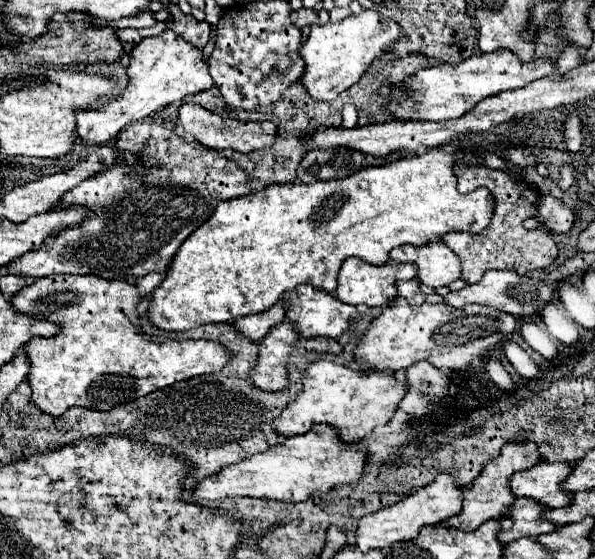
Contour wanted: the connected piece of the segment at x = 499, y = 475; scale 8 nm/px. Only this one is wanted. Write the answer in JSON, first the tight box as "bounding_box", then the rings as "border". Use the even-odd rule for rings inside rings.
{"bounding_box":[439,442,539,532],"border":[[[527,442],[527,444],[505,444],[501,448],[501,454],[483,466],[481,474],[471,482],[471,486],[463,488],[463,510],[457,516],[441,522],[439,526],[445,526],[445,528],[453,528],[455,526],[457,530],[471,532],[471,530],[479,528],[483,522],[503,516],[511,508],[511,504],[515,500],[513,492],[509,490],[509,476],[519,472],[519,470],[531,468],[535,464],[539,464],[539,452],[537,452],[537,446],[533,442]]]}

